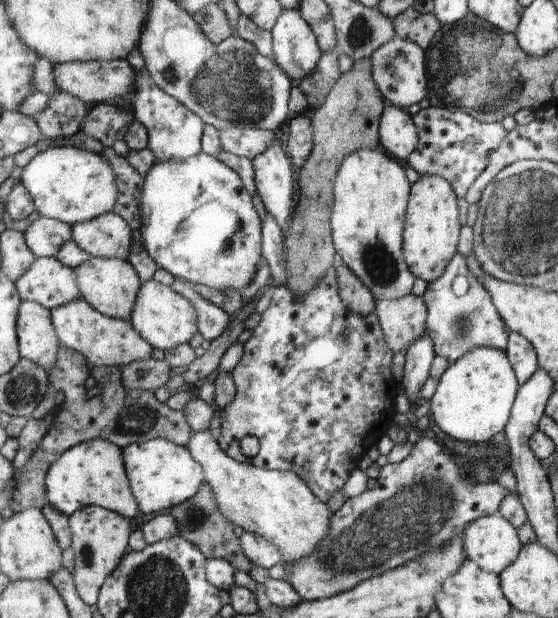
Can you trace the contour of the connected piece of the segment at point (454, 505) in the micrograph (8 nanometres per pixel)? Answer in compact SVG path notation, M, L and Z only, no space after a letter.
M423 433L404 460L395 464L387 463L381 467L377 484L375 488L348 498L339 510L333 512L328 536L307 559L303 559L301 563L284 565L286 581L303 600L316 601L339 595L357 587L364 580L379 576L403 563L409 563L411 559L450 541L475 519L498 513L502 500L510 492L497 481L487 484L469 482L467 476L459 472L451 456L447 456L439 448L435 439L429 440Z

